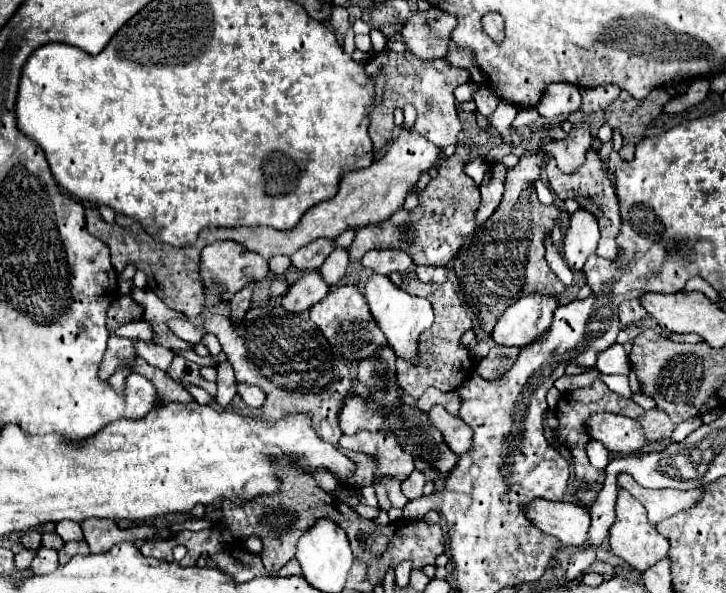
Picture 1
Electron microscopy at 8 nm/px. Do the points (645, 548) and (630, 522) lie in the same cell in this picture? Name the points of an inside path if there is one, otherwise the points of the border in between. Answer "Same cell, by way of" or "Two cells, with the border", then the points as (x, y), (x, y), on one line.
Same cell, by way of (627, 541)

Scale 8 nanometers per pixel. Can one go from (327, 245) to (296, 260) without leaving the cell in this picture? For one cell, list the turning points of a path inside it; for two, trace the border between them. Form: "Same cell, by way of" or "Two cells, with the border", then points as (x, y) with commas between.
Same cell, by way of (312, 247)

